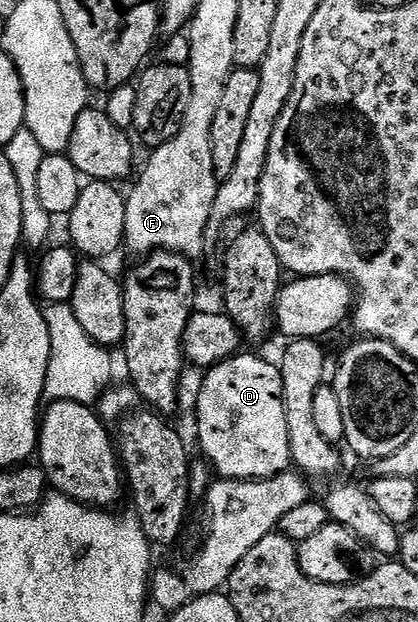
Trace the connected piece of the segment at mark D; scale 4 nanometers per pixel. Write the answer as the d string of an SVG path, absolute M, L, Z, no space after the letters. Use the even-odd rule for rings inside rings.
M238 352L226 362L219 362L204 371L201 391L197 394L197 442L201 445L204 461L222 479L248 482L259 478L274 478L290 469L293 457L289 443L287 408L283 404L283 376L276 361L256 358Z

